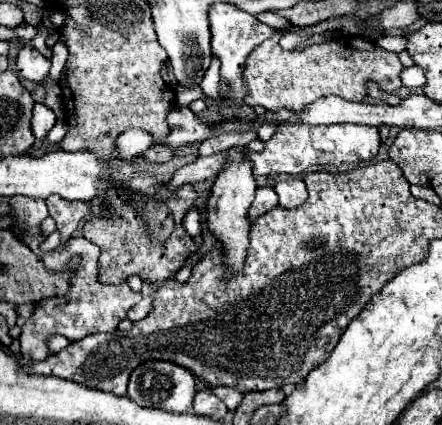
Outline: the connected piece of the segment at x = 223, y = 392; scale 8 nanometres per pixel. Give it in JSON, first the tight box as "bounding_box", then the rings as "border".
{"bounding_box":[212,387,244,409],"border":[[[216,387],[212,389],[216,397],[222,399],[222,403],[228,407],[228,409],[236,409],[240,405],[240,401],[244,399],[242,393],[238,393],[236,389],[230,389],[230,387]]]}

